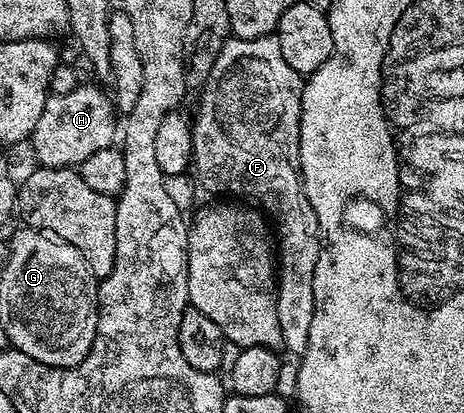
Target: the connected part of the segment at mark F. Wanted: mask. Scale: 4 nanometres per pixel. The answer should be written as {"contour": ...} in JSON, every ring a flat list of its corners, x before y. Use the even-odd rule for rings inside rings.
{"contour":[[230,37,225,40,204,87,200,88,201,104,197,107,197,116,192,116,191,119,191,167,194,172,197,170,197,179,201,182,202,189,213,195,225,195,221,197,242,195,245,199,254,199,258,203,254,204,275,224,275,231,279,236,279,274,275,279,279,329,284,350,289,350,294,357,304,355,307,349,307,337,311,333,313,316,313,274,323,242,317,214,305,195,305,184,301,181,302,86,303,77,295,73,295,69,291,69,287,61,283,61,283,53,276,37]]}

